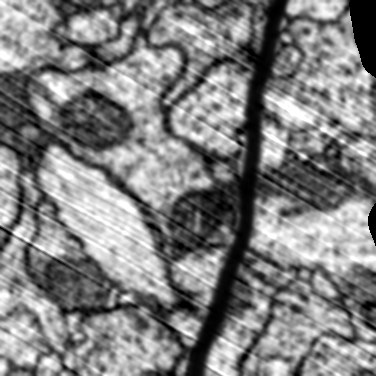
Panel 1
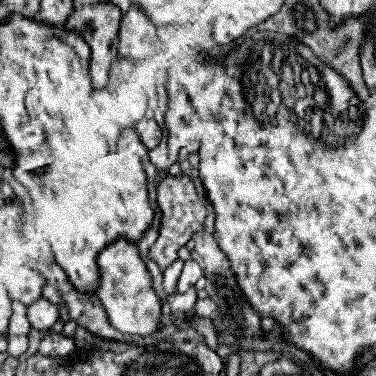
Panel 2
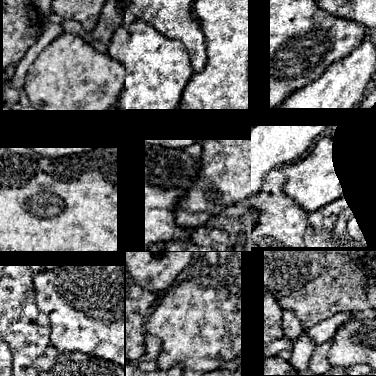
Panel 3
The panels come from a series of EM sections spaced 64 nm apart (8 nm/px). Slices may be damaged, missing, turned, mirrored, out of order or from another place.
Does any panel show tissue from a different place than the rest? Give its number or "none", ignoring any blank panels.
2

